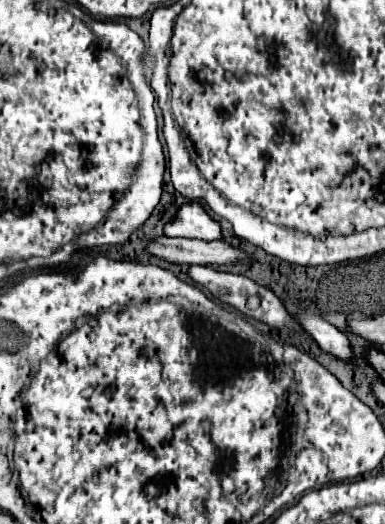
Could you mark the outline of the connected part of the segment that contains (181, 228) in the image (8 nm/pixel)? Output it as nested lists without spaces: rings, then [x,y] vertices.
[[[188,201],[188,203],[180,205],[172,223],[164,225],[164,235],[202,239],[202,241],[222,239],[220,225],[206,213],[206,209],[200,201]]]

